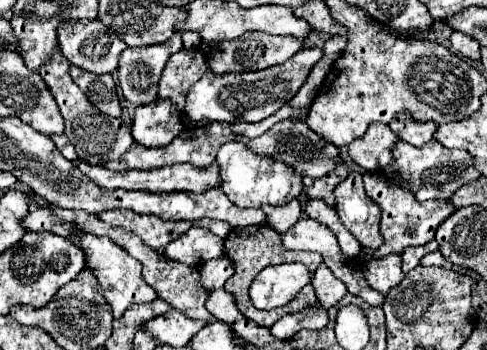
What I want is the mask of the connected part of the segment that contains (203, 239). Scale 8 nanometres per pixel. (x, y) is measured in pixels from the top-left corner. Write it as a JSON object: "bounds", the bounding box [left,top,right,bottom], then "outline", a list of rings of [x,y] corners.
{"bounds":[165,227,223,265],"outline":[[[191,227],[183,237],[177,237],[165,247],[165,255],[173,261],[193,265],[205,263],[209,259],[221,257],[223,255],[223,239],[215,237],[211,231],[201,229],[201,227]]]}

